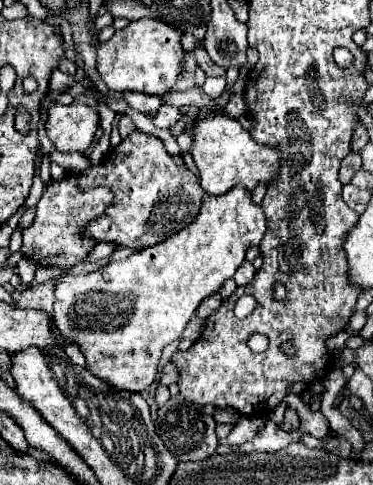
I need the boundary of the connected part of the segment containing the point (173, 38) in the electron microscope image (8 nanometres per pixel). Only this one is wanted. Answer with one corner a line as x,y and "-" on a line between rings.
141,19
129,23
125,29
101,43
97,49
97,73
103,83
117,93
137,91
147,95
163,95
173,89
179,71
183,69
183,47
179,43
181,33
163,21

